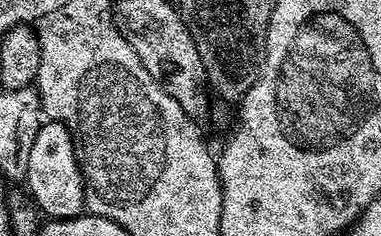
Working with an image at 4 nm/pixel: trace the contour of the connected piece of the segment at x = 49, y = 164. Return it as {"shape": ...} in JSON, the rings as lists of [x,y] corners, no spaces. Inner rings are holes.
{"shape":[[[50,119],[44,120],[39,126],[37,135],[33,139],[33,148],[29,151],[29,171],[25,182],[26,192],[30,200],[37,206],[40,214],[51,219],[61,217],[78,217],[84,212],[83,191],[85,182],[83,173],[79,169],[79,158],[77,156],[77,146],[71,130],[66,129],[59,121]]]}

